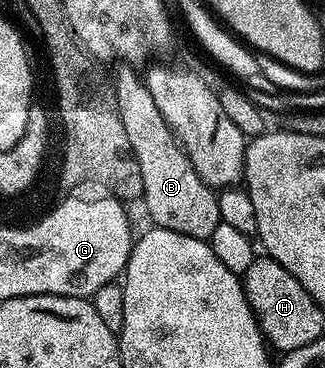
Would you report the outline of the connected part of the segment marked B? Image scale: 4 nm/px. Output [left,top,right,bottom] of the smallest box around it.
[113,65,222,241]

